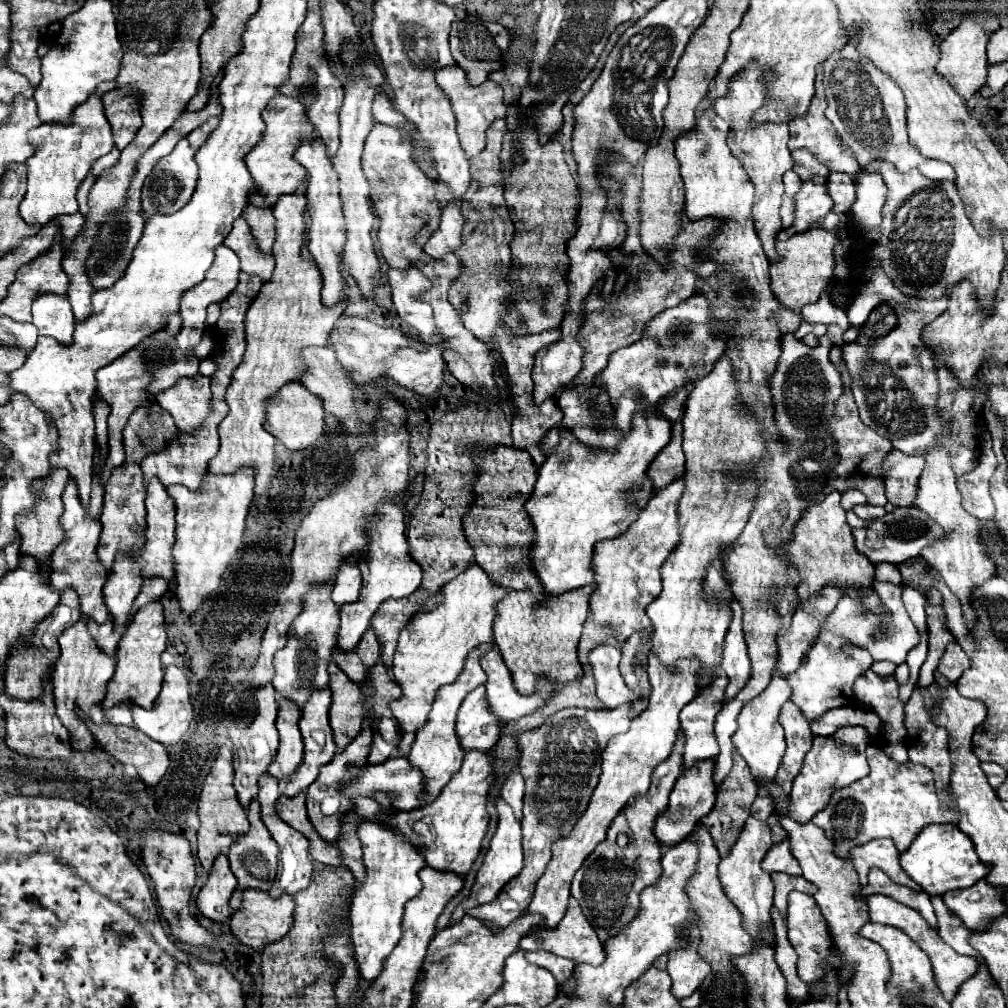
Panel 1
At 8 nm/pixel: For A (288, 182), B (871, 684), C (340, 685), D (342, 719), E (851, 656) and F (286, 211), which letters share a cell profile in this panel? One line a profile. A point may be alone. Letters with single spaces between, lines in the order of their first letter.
A
B
C D
E
F

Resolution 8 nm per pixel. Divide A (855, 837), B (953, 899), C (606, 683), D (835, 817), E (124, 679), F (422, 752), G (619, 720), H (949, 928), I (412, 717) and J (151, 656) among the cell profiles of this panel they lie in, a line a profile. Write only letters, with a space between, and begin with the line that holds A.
A D
B
C
E J
F
G
H
I

